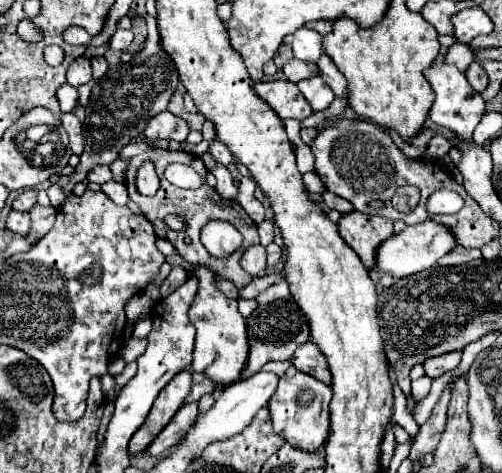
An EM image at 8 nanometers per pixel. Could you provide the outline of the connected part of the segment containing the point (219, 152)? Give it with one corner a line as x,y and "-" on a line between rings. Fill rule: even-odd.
213,141
213,143
211,143
209,153
211,153
219,163
223,163
223,165
233,163
233,155
231,155
231,153
229,153
229,149
227,149
225,145
221,145
219,141

